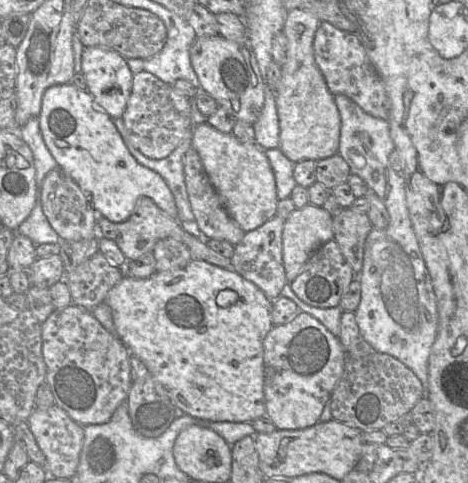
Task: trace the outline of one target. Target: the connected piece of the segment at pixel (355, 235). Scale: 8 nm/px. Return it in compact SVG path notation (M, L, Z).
M341 208L333 215L334 240L355 274L363 267L364 245L373 225L366 213Z

